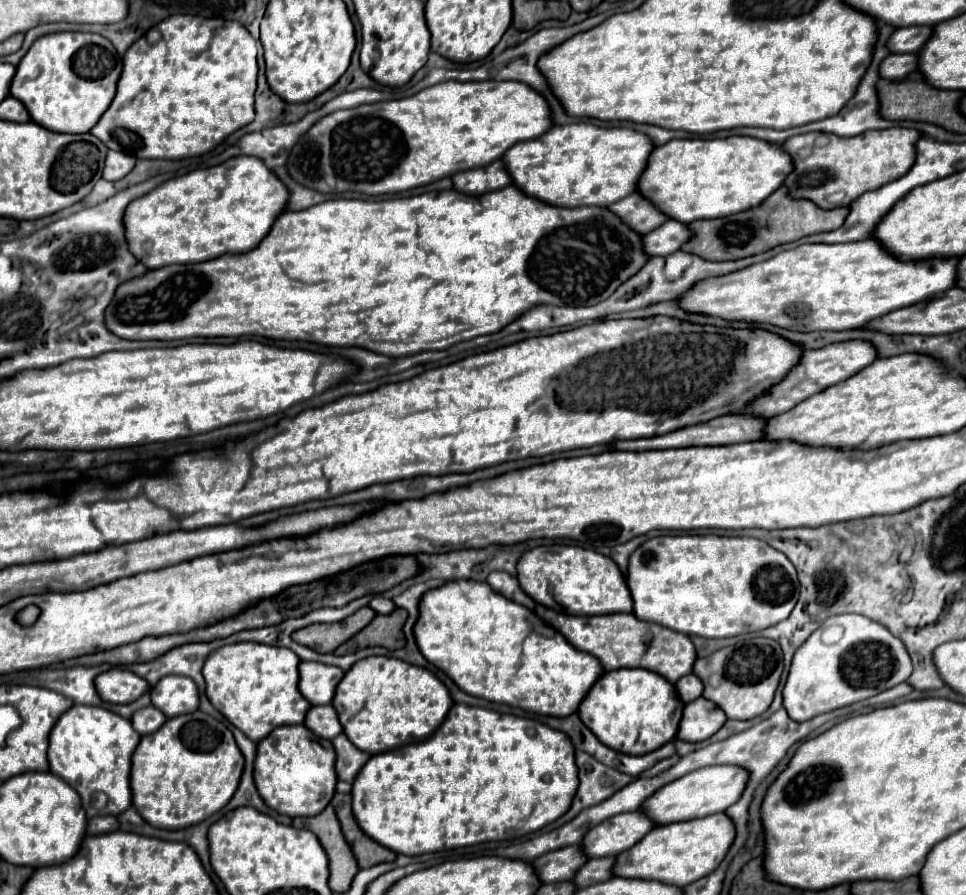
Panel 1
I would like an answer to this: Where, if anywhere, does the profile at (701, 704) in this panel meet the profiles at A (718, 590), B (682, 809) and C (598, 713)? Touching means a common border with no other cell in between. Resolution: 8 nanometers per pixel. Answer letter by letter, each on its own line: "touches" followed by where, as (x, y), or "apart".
A: apart
B: apart
C: touches (679, 720)

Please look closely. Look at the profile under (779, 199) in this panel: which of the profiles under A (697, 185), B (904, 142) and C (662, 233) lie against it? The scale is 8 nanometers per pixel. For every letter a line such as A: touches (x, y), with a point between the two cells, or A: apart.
A: touches (737, 212)
B: touches (812, 200)
C: touches (689, 236)

